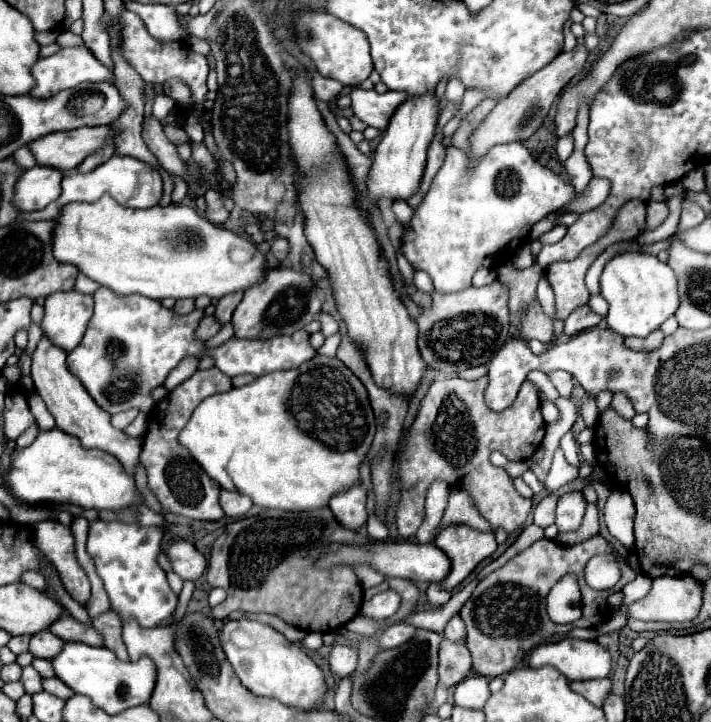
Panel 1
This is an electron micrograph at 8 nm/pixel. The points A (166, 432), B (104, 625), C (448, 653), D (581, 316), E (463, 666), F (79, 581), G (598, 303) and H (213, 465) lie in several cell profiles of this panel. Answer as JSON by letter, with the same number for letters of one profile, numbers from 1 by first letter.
{"A":1,"B":2,"C":3,"D":4,"E":3,"F":5,"G":6,"H":7}

